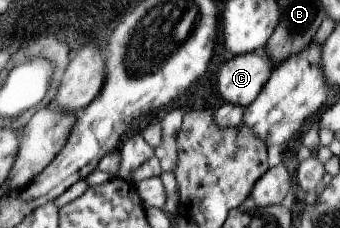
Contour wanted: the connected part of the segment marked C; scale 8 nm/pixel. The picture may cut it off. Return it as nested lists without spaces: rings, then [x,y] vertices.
[[[262,50],[230,57],[217,73],[217,92],[225,103],[246,107],[255,100],[272,69]]]

